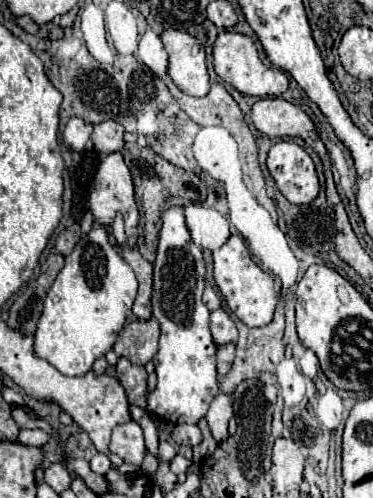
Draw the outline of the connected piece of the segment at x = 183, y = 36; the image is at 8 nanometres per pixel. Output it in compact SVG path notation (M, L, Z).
M164 30L164 48L168 52L168 74L174 84L190 96L206 96L210 90L204 44L188 32Z

